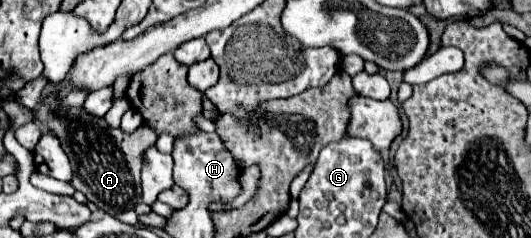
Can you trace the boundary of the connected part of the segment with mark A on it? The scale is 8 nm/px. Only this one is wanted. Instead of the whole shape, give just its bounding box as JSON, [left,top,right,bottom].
[35,95,157,215]

